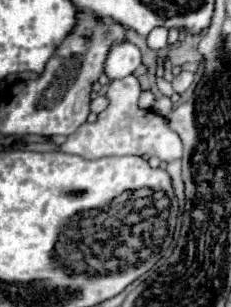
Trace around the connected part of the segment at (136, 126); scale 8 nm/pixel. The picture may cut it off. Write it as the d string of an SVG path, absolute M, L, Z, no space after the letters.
M131 74L121 80L113 80L107 90L109 106L99 114L99 122L85 122L79 126L65 144L61 144L61 152L83 156L83 158L103 158L103 156L157 156L161 162L179 160L183 154L181 140L173 130L169 130L167 120L159 118L159 122L137 122L143 116L143 110L137 108L137 100L141 94L139 80Z

